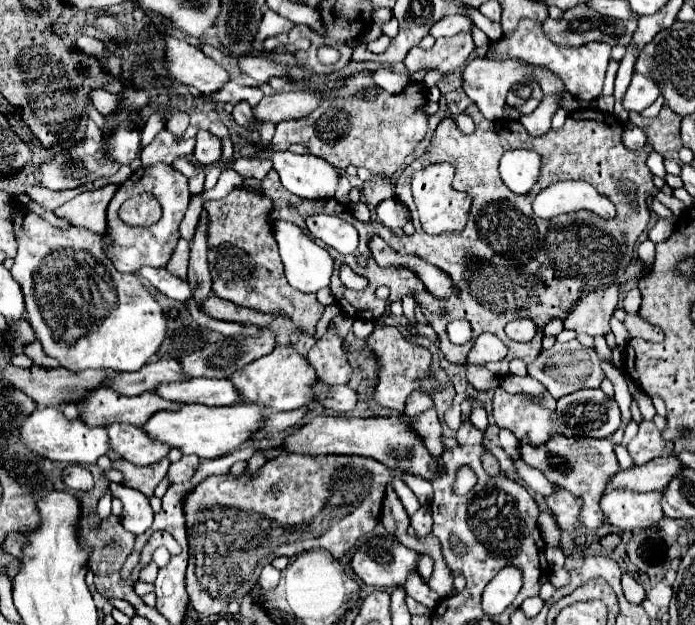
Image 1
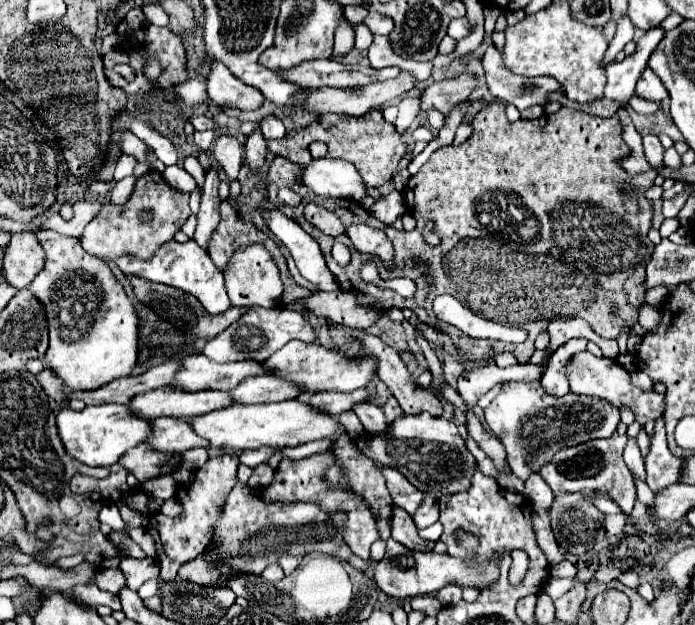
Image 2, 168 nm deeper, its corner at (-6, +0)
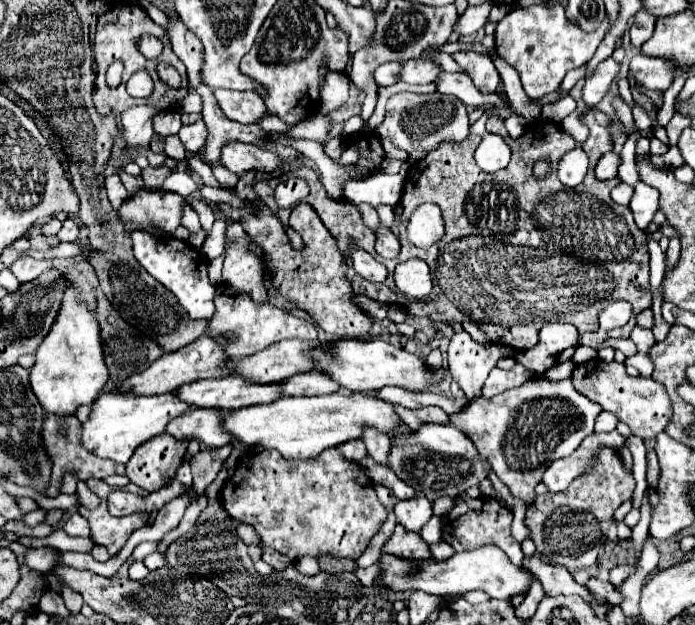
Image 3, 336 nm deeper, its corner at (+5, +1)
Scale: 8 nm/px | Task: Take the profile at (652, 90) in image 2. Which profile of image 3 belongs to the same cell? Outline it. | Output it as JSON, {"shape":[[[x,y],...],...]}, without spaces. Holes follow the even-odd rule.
{"shape":[[[638,54],[630,62],[630,70],[634,72],[638,84],[646,90],[664,92],[674,80],[676,62],[668,62],[664,58],[652,58],[646,54]]]}

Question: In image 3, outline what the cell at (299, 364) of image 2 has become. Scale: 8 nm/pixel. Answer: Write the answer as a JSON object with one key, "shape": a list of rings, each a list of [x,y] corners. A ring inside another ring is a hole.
{"shape":[[[340,340],[332,346],[332,356],[316,350],[316,370],[330,374],[340,386],[352,392],[372,392],[384,386],[400,386],[410,392],[426,392],[444,380],[442,374],[434,372],[418,354],[396,348],[384,340]]]}

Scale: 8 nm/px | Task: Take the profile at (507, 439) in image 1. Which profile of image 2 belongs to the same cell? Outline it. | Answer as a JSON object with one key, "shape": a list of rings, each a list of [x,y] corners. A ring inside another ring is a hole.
{"shape":[[[537,473],[531,475],[527,481],[525,481],[525,493],[523,497],[533,505],[533,507],[541,507],[541,509],[549,509],[555,495],[553,491],[549,489],[549,486]]]}

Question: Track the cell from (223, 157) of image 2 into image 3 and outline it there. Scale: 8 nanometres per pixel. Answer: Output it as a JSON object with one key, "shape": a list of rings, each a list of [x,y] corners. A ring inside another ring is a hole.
{"shape":[[[232,142],[232,144],[226,144],[222,148],[222,158],[220,162],[232,170],[232,172],[238,172],[238,174],[244,174],[244,172],[264,172],[264,174],[270,174],[274,170],[280,168],[282,164],[282,158],[266,148],[260,148],[260,146],[254,146],[254,144],[242,144],[242,142]]]}

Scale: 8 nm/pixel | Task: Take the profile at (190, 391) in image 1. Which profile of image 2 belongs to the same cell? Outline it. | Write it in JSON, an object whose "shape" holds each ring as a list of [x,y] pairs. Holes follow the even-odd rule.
{"shape":[[[255,375],[251,379],[243,379],[243,383],[233,387],[229,395],[235,403],[273,403],[295,399],[299,395],[299,387],[273,375]]]}

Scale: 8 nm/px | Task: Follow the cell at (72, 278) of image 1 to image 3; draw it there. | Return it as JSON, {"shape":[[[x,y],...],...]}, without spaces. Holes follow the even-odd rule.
{"shape":[[[68,282],[68,290],[58,312],[58,318],[38,346],[36,364],[30,368],[30,386],[36,394],[38,402],[46,414],[60,414],[70,416],[76,414],[76,408],[84,404],[92,404],[98,396],[102,386],[108,380],[108,368],[104,364],[104,350],[100,342],[100,328],[94,320],[92,312],[82,304],[78,286]]]}

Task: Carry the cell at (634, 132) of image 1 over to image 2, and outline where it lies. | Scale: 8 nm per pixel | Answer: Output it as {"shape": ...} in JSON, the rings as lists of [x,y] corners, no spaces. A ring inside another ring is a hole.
{"shape":[[[643,135],[643,155],[645,155],[645,159],[647,159],[647,163],[653,167],[653,169],[657,169],[657,171],[663,171],[665,169],[665,165],[663,165],[663,147],[661,147],[661,143],[659,143],[659,139],[657,139],[657,135]]]}

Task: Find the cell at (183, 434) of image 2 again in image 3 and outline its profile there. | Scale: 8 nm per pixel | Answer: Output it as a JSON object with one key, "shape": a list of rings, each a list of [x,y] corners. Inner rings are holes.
{"shape":[[[194,408],[186,412],[180,418],[174,418],[166,432],[174,438],[186,438],[186,440],[200,440],[204,446],[218,448],[224,444],[230,444],[232,438],[224,434],[224,428],[220,426],[224,418],[224,410],[216,408]]]}

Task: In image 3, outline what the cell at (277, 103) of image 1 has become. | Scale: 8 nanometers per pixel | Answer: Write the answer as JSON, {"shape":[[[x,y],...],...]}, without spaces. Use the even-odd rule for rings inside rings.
{"shape":[[[422,58],[408,60],[404,64],[400,80],[408,82],[408,84],[428,84],[428,82],[436,82],[440,72],[442,72],[442,68],[432,60],[422,60]]]}

